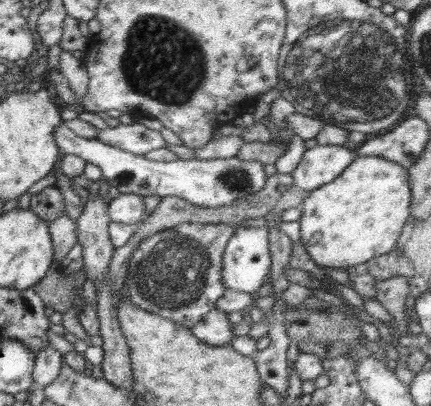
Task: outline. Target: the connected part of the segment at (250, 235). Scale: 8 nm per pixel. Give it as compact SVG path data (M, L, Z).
M240 225L236 229L233 237L230 237L226 251L222 256L222 281L226 289L234 291L244 291L244 293L254 294L256 291L263 291L266 275L270 271L271 252L270 239L267 228L262 225L252 225L247 228Z

